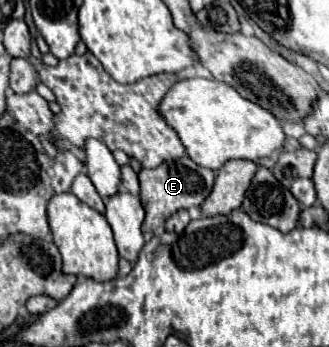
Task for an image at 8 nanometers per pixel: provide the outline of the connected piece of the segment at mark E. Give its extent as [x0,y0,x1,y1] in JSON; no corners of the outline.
[138,155,214,231]

